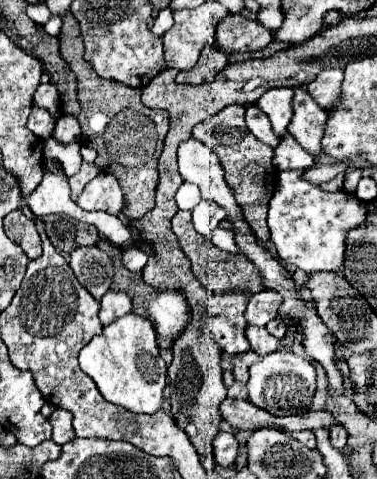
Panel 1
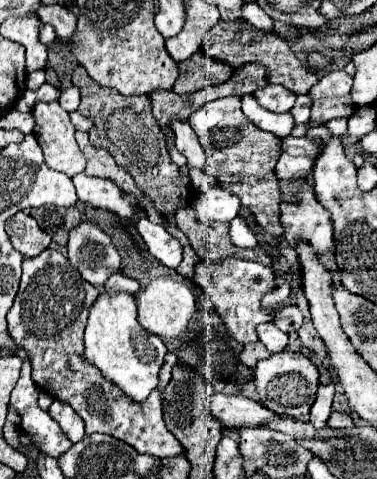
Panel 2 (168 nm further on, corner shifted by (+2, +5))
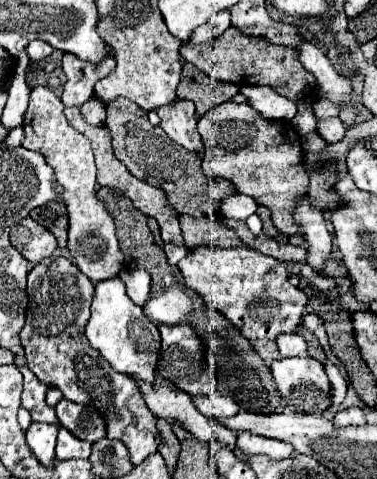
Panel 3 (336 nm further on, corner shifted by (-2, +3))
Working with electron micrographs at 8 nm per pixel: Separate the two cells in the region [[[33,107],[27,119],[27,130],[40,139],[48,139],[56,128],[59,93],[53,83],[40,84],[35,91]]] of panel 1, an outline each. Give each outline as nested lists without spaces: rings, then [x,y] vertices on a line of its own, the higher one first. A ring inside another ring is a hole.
[[[53,83],[40,84],[35,91],[33,106],[48,109],[50,113],[59,114],[59,93]]]
[[[33,106],[27,119],[27,130],[34,133],[40,139],[48,139],[56,128],[58,115],[50,113],[48,109]]]

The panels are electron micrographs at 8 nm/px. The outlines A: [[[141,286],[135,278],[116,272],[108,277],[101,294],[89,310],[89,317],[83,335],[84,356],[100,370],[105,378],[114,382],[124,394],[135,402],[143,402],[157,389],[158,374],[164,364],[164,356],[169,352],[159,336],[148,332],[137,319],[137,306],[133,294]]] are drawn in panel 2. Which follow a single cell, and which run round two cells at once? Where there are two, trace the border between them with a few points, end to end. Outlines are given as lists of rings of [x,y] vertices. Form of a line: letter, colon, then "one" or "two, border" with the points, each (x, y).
A: two, border (102, 290), (107, 290), (110, 293), (115, 293), (119, 290), (133, 293)

